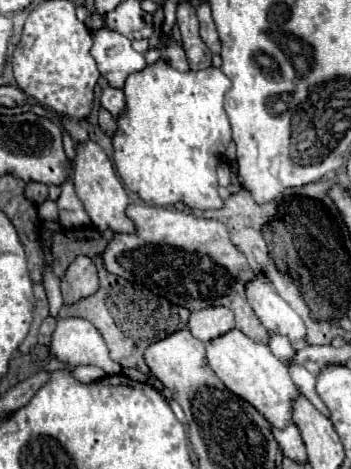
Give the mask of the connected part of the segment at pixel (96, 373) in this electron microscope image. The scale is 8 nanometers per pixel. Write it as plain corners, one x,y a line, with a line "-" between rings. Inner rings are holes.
76,366
76,368
72,370
72,374
74,374
74,378
76,378
78,382
82,382
82,384
96,382
96,380
104,378
104,370
102,370
102,368
80,368
80,366

